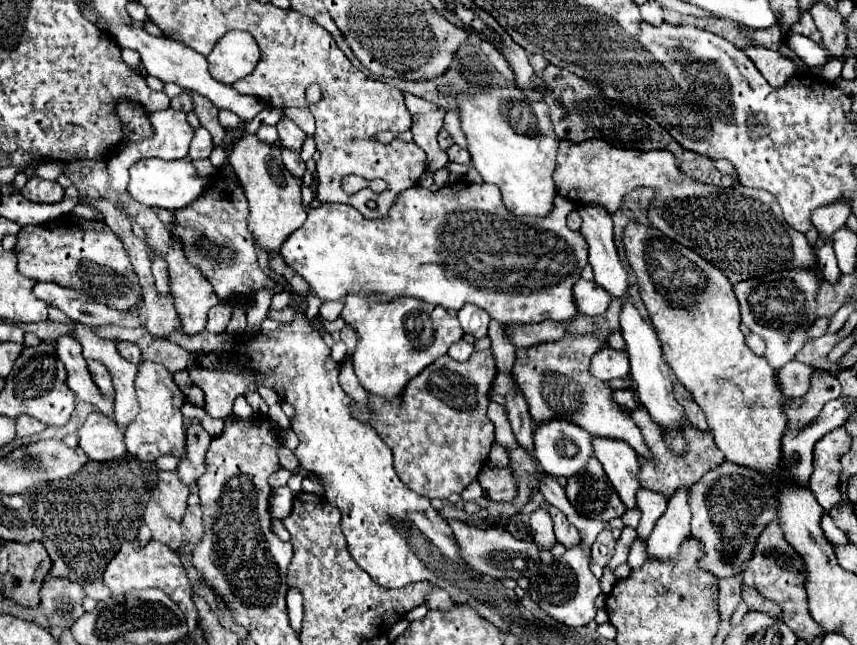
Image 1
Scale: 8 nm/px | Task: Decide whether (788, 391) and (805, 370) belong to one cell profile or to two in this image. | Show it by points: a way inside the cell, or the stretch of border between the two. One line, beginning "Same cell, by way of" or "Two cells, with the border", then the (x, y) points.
Same cell, by way of (794, 389)

